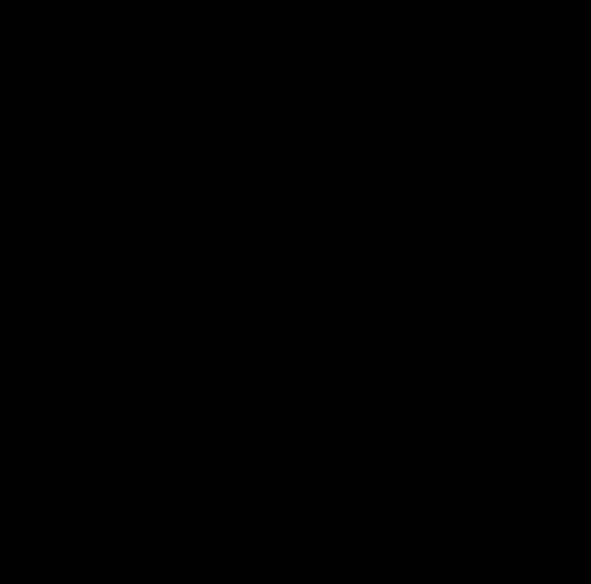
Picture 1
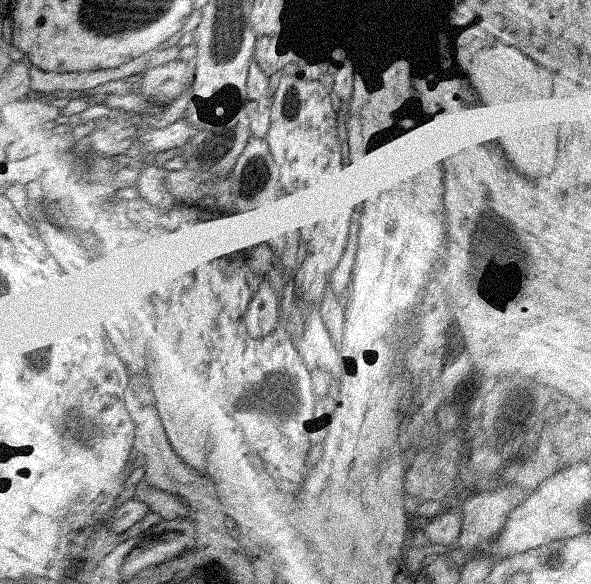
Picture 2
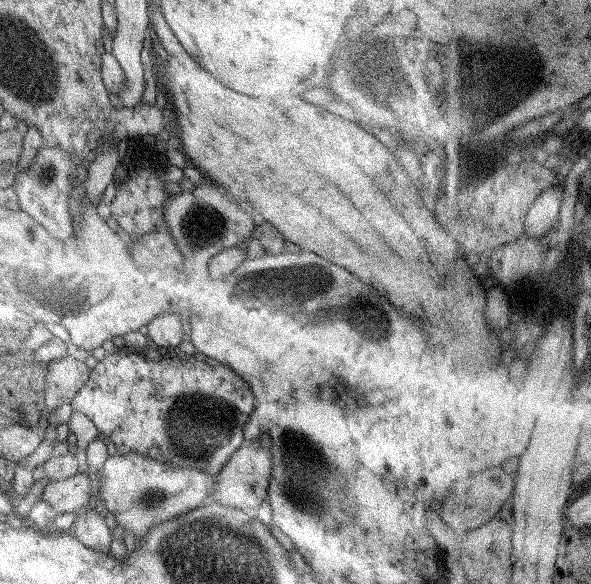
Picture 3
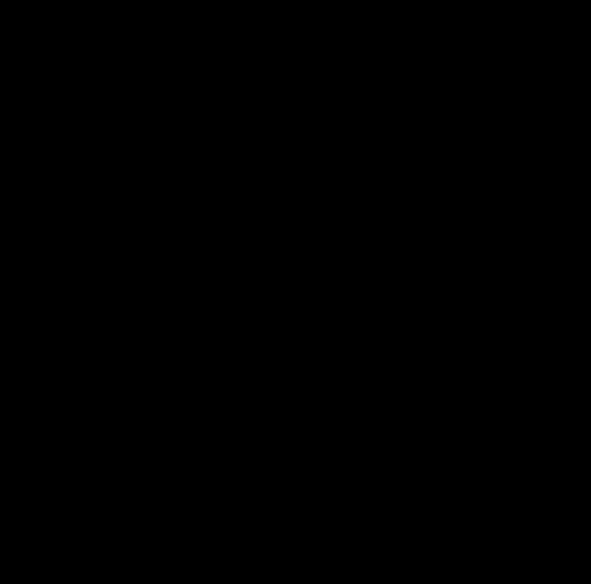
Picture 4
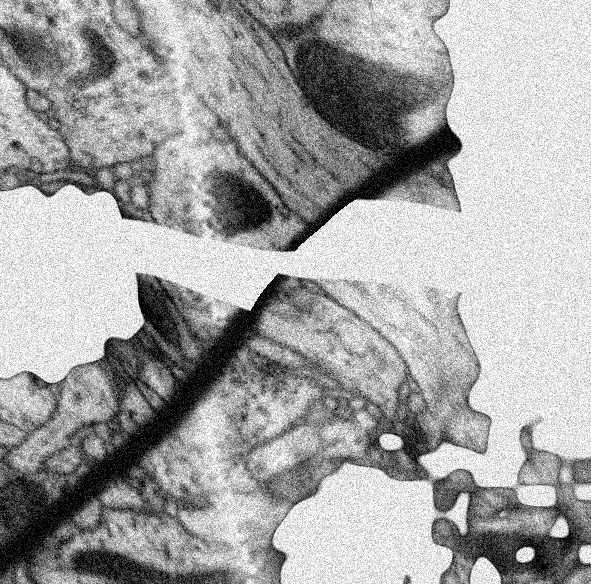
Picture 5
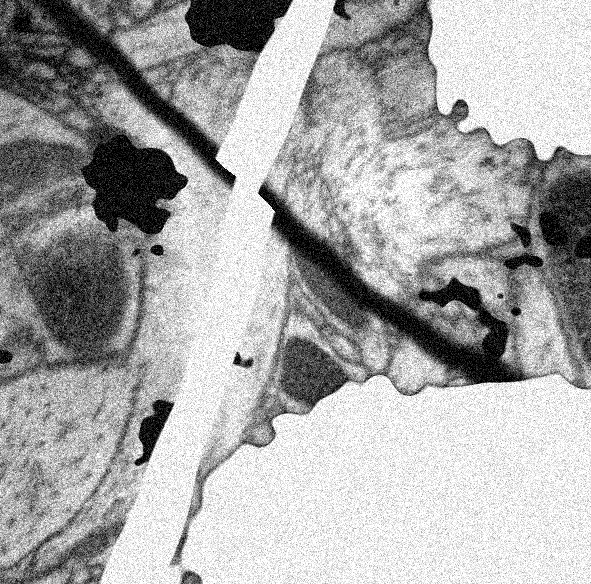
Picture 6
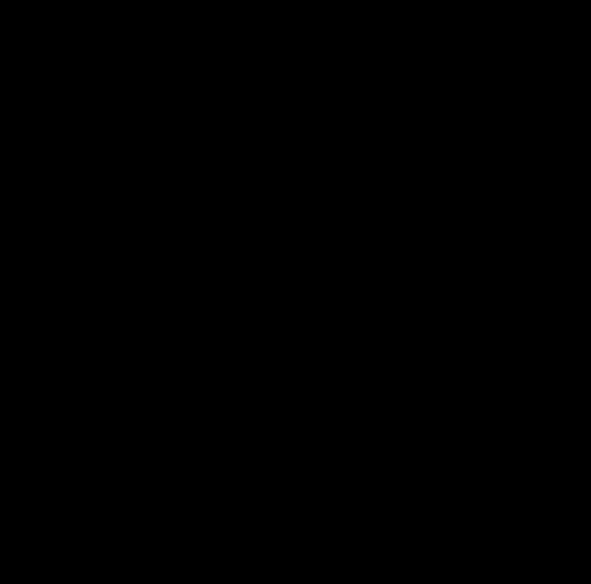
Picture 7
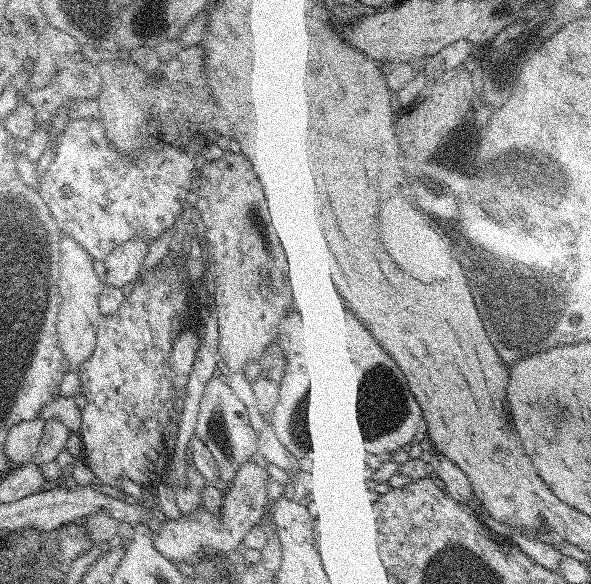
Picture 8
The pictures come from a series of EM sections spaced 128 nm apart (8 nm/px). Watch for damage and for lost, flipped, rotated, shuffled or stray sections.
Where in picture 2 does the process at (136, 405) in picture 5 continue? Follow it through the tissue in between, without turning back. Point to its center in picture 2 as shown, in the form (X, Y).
(165, 81)

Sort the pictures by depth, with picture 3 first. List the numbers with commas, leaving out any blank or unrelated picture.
3, 6, 8, 5, 2

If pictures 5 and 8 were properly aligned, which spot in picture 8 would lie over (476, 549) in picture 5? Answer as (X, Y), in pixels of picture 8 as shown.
(127, 42)

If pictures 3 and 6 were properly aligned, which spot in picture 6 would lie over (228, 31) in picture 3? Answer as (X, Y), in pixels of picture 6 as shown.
(70, 436)

